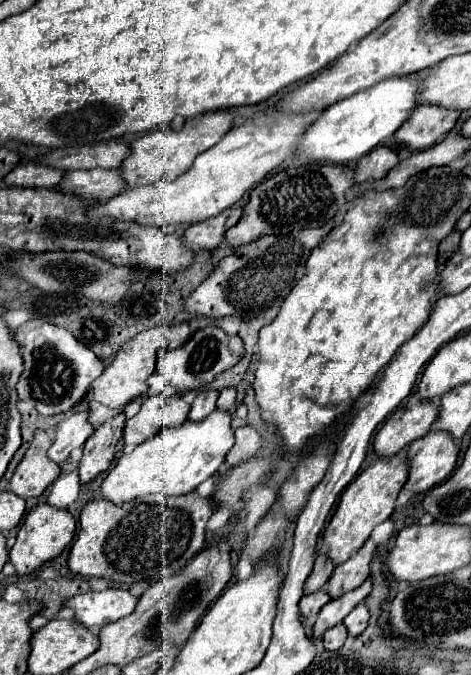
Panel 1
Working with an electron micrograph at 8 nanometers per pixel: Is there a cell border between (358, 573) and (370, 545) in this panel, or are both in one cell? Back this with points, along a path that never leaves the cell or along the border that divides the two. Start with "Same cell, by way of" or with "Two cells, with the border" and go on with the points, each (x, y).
Same cell, by way of (366, 559)

